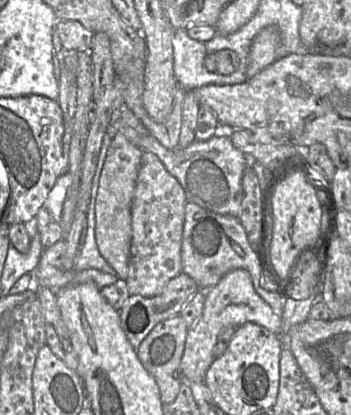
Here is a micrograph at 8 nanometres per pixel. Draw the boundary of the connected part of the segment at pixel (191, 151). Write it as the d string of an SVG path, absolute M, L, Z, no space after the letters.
M218 125L216 134L209 140L194 140L189 146L176 149L167 149L148 133L140 140L140 150L151 152L160 159L183 188L187 202L213 213L239 218L243 199L242 175L247 166L247 157L233 145L228 131Z

